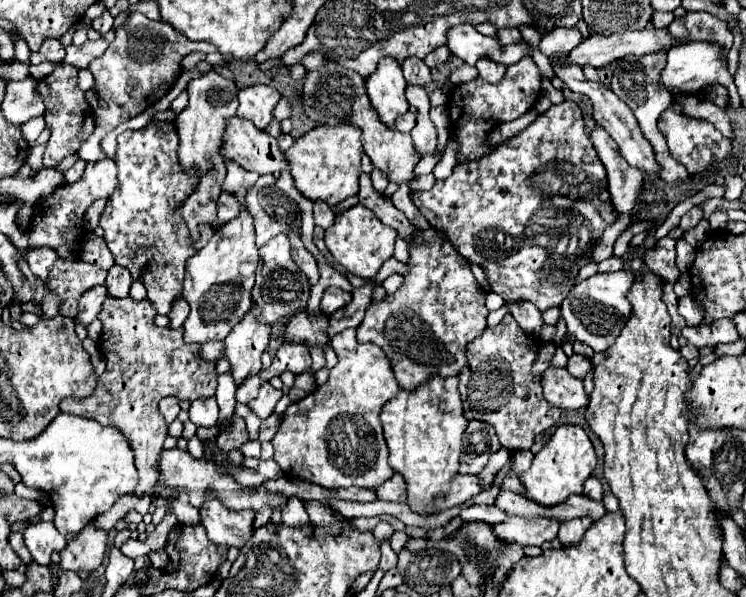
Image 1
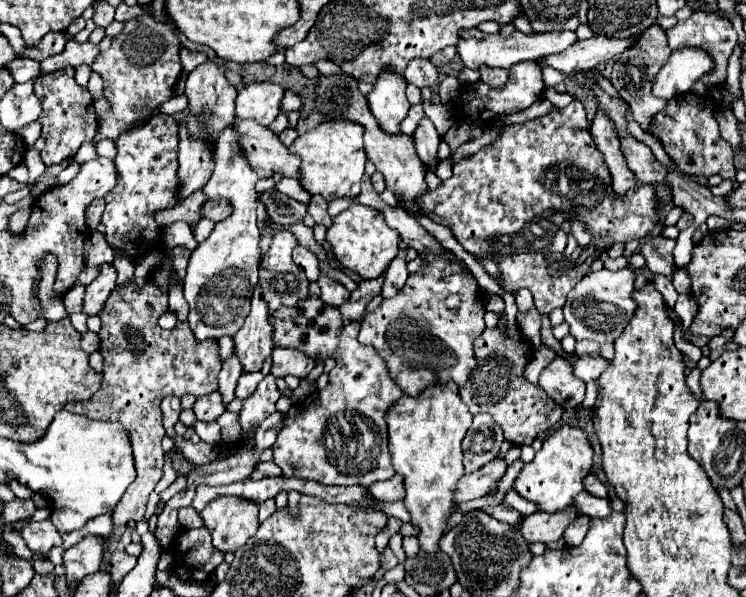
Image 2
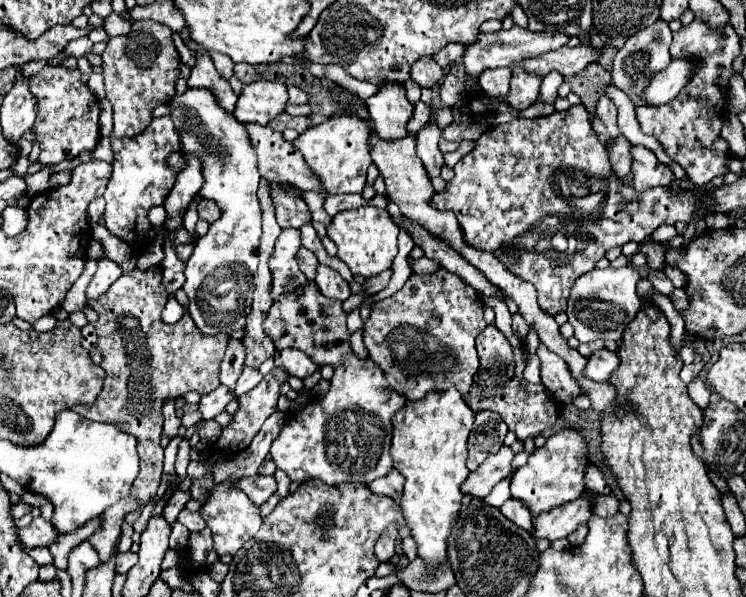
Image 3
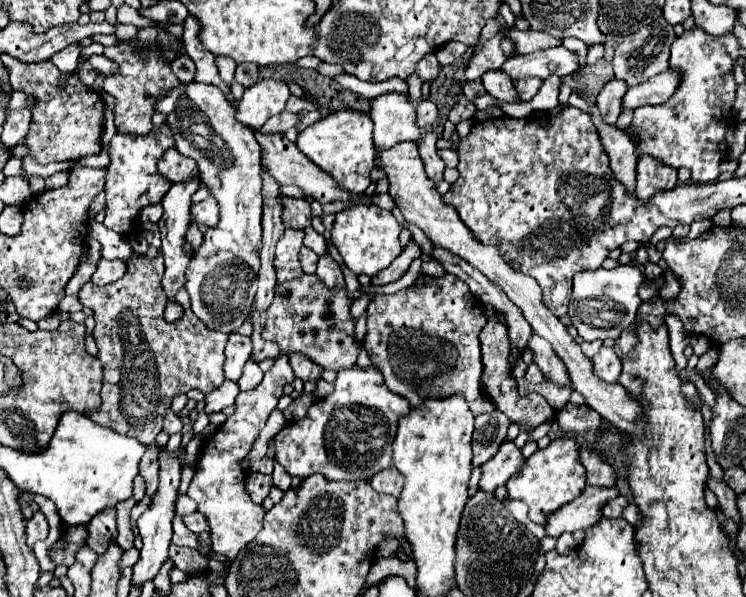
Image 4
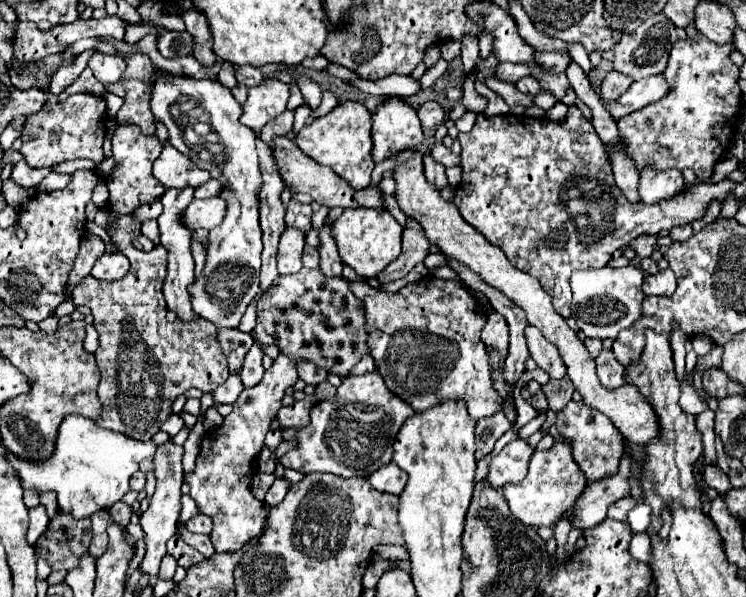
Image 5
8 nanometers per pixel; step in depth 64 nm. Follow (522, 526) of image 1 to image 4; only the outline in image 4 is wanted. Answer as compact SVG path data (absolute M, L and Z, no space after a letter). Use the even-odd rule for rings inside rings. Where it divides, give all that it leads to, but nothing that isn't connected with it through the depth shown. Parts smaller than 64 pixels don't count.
M586 486L584 492L572 500L572 504L564 504L560 512L552 512L548 516L548 524L544 524L546 534L552 538L558 538L564 532L576 532L576 530L586 530L592 524L596 524L602 514L602 506L616 498L618 490L616 488L596 488L596 486Z

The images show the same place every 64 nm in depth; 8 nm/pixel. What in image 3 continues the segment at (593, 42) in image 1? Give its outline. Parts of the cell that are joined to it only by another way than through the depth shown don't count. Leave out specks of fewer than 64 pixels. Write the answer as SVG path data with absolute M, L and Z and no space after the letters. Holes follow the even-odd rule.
M582 42L576 48L564 46L560 50L546 52L542 56L516 62L516 64L512 64L512 68L524 68L528 72L536 72L538 76L546 76L548 72L558 70L562 76L568 76L568 74L582 72L588 64L598 62L600 56L602 56L602 48Z

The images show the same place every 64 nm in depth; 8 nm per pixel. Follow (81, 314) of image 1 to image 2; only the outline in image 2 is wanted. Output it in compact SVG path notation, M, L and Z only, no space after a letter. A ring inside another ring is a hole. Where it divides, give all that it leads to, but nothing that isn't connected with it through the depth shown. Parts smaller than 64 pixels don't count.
M112 264L100 266L100 276L86 288L84 296L84 314L86 316L96 316L100 308L104 308L104 300L110 296L112 288L116 284L116 270Z

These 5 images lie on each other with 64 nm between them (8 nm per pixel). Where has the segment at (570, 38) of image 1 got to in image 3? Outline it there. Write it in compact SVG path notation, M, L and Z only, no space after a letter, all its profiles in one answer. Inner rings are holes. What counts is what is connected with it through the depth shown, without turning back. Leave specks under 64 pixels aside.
M512 26L510 30L500 30L494 34L482 34L476 38L476 44L468 44L464 50L464 66L466 72L472 76L480 76L482 70L486 68L502 68L502 66L510 66L514 62L532 58L532 56L540 56L544 52L550 50L558 50L562 46L566 46L566 42L570 40L570 36L564 36L564 32L530 32L518 26Z

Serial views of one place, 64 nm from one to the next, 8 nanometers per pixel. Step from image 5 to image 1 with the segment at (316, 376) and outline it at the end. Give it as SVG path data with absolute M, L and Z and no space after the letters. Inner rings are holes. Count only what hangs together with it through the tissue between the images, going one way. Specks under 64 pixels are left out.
M284 342L272 360L272 366L268 370L260 370L258 376L262 382L268 382L272 376L280 376L280 372L284 372L284 370L300 374L306 368L310 368L310 364L312 364L312 360L310 360L308 348L304 344Z

